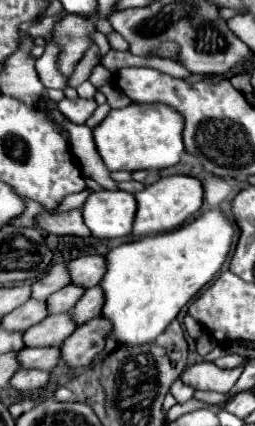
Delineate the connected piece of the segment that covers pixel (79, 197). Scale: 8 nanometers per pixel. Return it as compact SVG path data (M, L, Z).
M88 190L80 192L80 194L72 194L72 196L66 196L66 200L62 202L62 206L60 206L56 212L62 212L62 210L70 210L70 208L82 208L88 196L90 196L90 192L88 192Z

